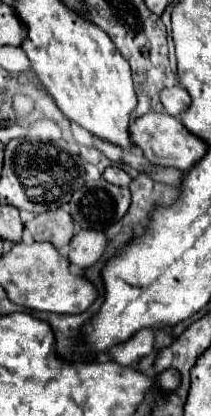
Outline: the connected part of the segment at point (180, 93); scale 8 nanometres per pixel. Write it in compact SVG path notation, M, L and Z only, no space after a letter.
M179 86L163 88L161 94L159 94L159 98L161 98L161 104L163 104L165 112L171 114L171 116L175 116L175 118L179 118L181 112L187 110L187 106L191 102L187 90L185 88L179 88Z

